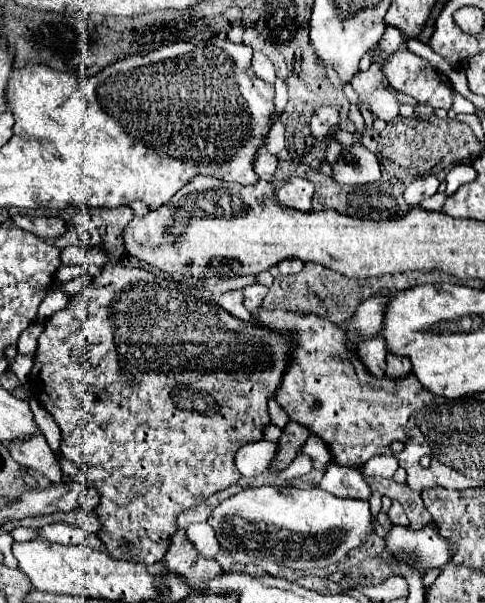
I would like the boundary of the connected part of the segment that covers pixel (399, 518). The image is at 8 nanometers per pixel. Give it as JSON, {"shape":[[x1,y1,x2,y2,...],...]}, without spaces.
{"shape":[[392,501,392,505,387,514,391,523,394,525,404,525,404,527,410,525,410,523,408,523,408,517,406,517,406,513,404,513,404,507,402,507,398,501]]}

